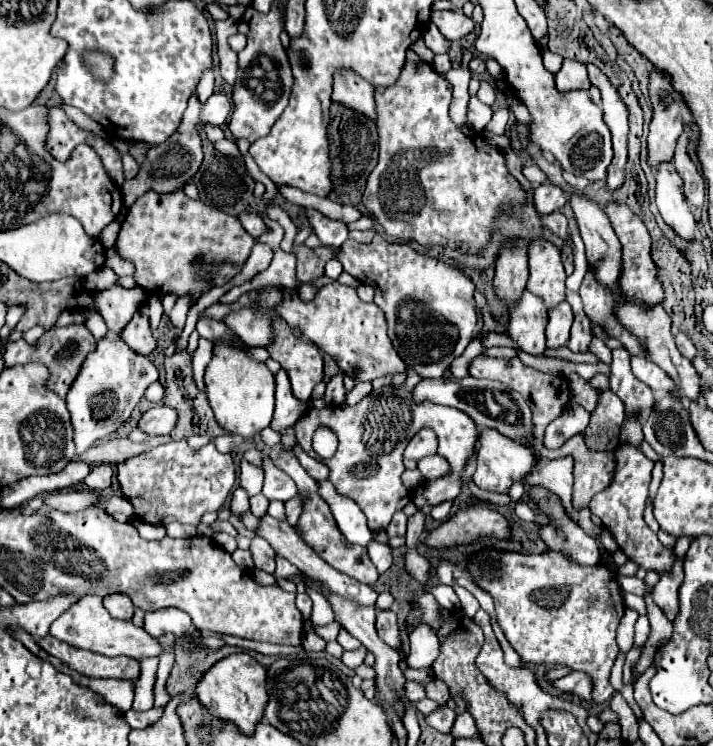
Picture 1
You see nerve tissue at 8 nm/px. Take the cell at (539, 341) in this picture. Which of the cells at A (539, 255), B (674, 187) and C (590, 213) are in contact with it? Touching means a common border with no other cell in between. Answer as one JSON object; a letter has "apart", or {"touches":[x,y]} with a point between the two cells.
{"A":{"touches":[537,295]},"B":"apart","C":"apart"}

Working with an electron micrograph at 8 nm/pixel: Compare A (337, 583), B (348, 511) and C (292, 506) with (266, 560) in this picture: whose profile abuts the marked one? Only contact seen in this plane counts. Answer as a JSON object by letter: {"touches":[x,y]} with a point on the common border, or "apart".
{"A":{"touches":[268,543]},"B":"apart","C":"apart"}

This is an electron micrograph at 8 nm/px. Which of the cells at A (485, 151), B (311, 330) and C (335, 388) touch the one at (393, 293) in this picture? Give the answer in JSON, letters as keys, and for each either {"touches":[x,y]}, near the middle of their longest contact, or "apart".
{"A":{"touches":[395,240]},"B":{"touches":[389,335]},"C":"apart"}

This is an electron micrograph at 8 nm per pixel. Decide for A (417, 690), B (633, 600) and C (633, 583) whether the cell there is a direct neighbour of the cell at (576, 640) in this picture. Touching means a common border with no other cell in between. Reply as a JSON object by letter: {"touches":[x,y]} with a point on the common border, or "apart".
{"A":"apart","B":{"touches":[623,600]},"C":{"touches":[619,583]}}

